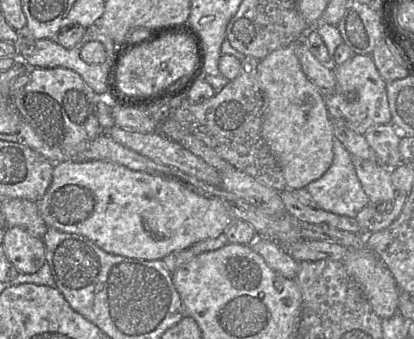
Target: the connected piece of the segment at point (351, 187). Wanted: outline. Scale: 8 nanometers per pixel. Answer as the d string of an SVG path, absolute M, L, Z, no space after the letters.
M333 139L333 161L329 169L306 186L318 206L331 213L355 218L369 204L356 174L352 155L342 142Z

